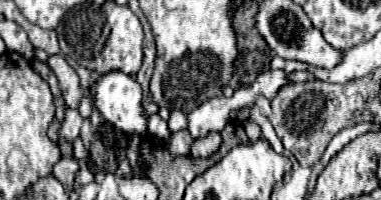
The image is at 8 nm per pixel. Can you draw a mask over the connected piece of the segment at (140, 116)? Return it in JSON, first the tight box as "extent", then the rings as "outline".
{"extent":[91,72,147,136],"outline":[[[109,72],[91,88],[97,110],[103,118],[125,134],[147,136],[147,118],[141,104],[143,90],[139,82],[123,72]]]}

